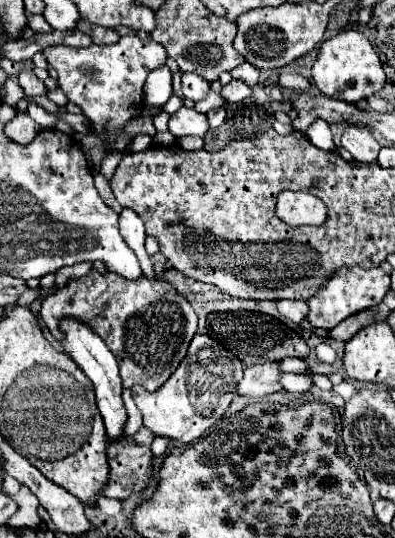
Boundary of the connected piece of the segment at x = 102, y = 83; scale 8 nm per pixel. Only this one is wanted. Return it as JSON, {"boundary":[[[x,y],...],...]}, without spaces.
{"boundary":[[[120,37],[114,45],[90,45],[84,49],[56,45],[46,47],[44,57],[60,75],[60,89],[66,97],[82,107],[82,113],[92,121],[96,133],[106,135],[112,141],[110,149],[126,151],[130,137],[122,137],[118,127],[122,127],[130,117],[136,115],[136,109],[142,107],[142,89],[148,71],[164,65],[167,52],[154,39],[142,37]]]}

